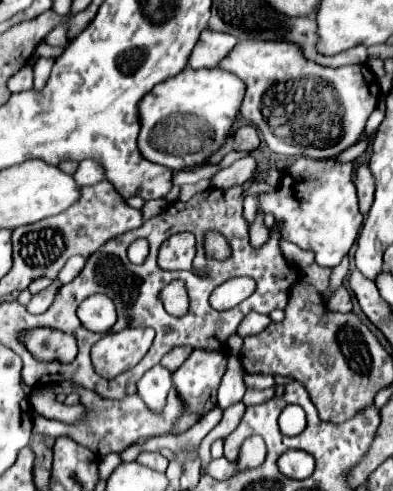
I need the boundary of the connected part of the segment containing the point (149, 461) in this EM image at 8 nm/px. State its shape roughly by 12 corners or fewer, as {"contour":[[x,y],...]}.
{"contour":[[141,453],[137,463],[155,471],[167,469],[167,459],[159,453]]}

